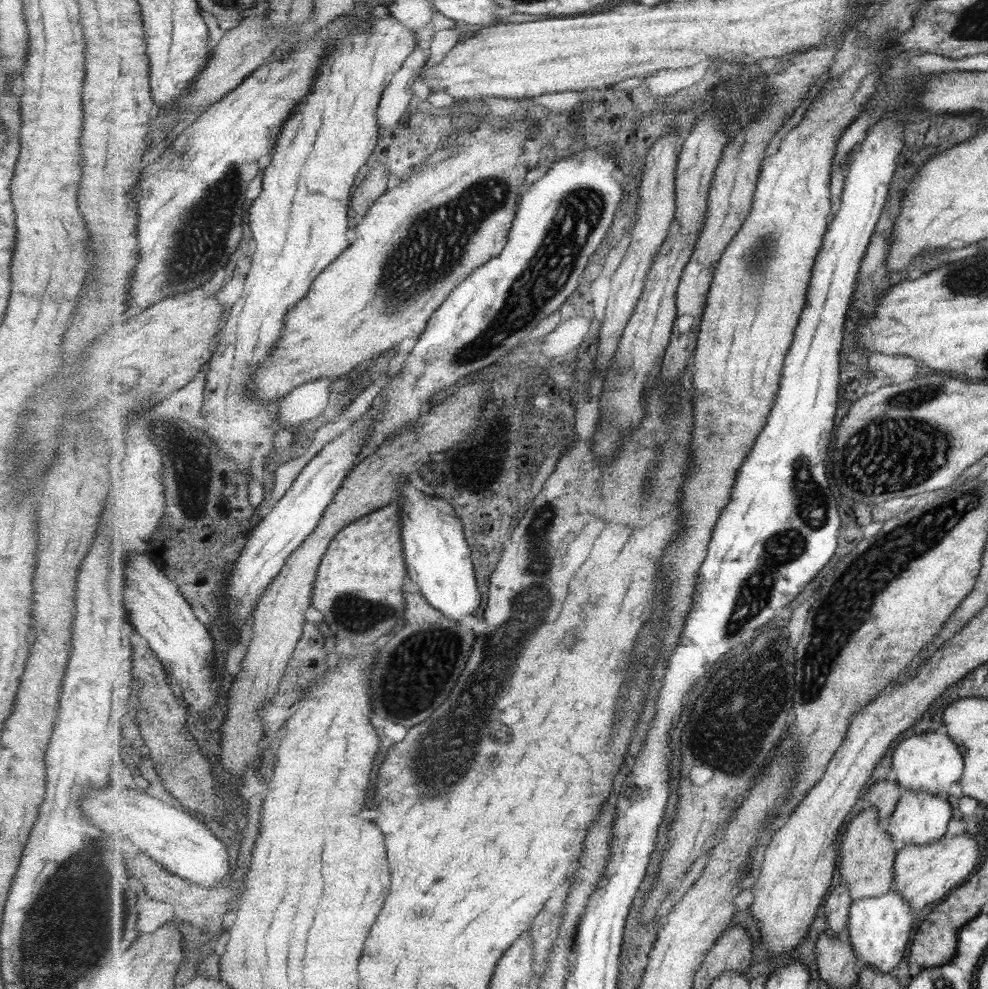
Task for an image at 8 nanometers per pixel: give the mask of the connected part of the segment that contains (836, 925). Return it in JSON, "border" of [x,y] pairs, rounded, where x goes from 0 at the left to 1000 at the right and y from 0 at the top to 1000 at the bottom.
{"border":[[[852,890],[839,904],[834,916],[839,944],[848,946],[857,939],[860,932],[860,917],[863,912],[859,896],[855,894],[855,890]]]}

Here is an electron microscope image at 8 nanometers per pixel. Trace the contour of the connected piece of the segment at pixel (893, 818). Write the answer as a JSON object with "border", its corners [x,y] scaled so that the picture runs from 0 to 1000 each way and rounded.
{"border":[[[914,799],[910,813],[900,827],[898,840],[904,844],[911,858],[920,853],[940,854],[960,844],[959,839],[961,839],[963,827],[965,827],[965,815],[959,808],[944,804],[940,800]]]}

